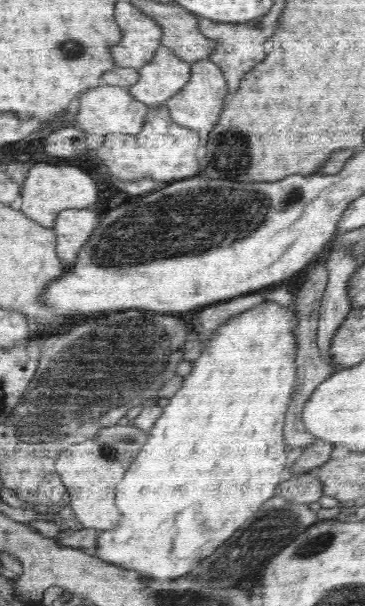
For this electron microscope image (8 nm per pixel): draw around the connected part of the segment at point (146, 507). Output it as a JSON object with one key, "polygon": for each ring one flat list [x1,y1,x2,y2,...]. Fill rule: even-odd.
{"polygon":[[265,300,239,315,230,317,230,320,222,323,210,338,203,340,200,356,192,361,192,369,184,377,181,389,168,399,168,404,162,408,158,420,147,430,147,441,141,448,141,453,137,455,131,469,125,473,123,481,117,484,117,505,123,511,123,519,121,519,121,525,113,531,99,530,95,556,119,568,131,569,141,578,153,577,151,580,157,581,177,579,185,575,187,571,191,571,203,557,213,553,211,549,217,549,223,541,227,541,255,511,259,511,262,503,275,495,275,489,281,481,281,473,285,467,288,467,290,459,290,449,286,444,283,430,288,404,294,394,293,387,296,385,297,338,293,334,295,325,297,325,295,305,285,308,271,300]]}

